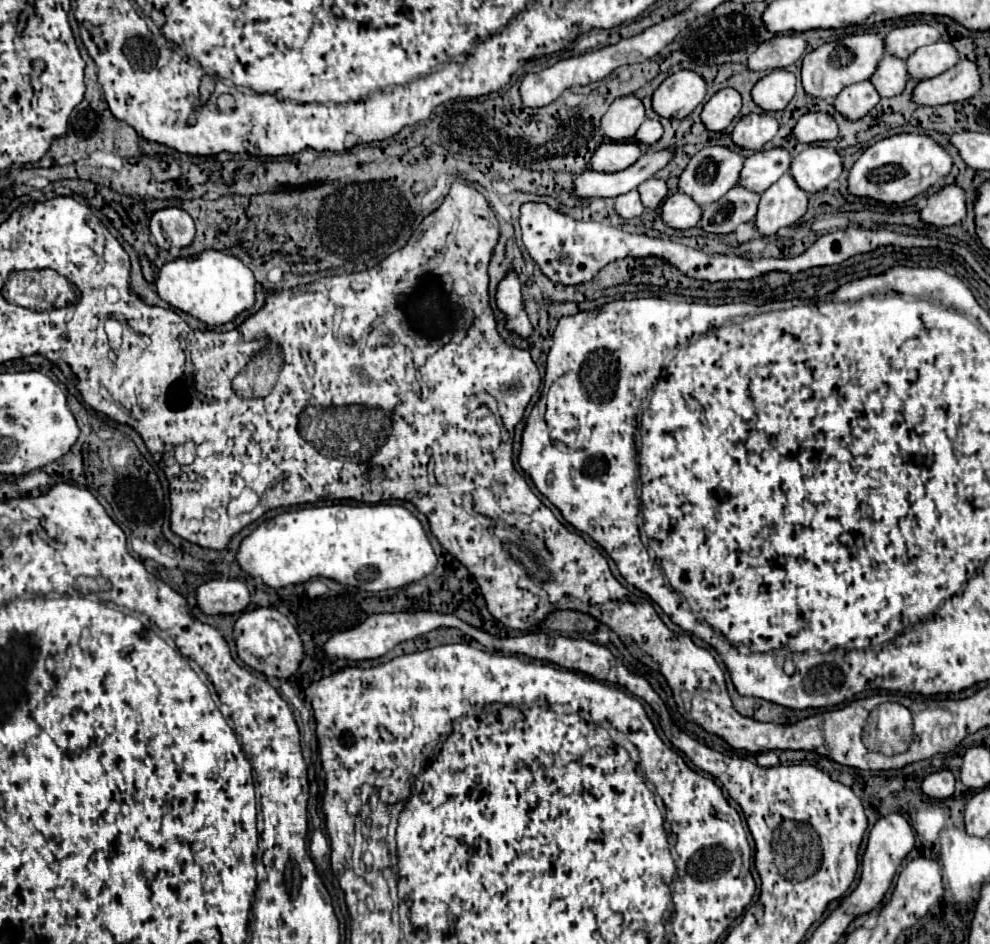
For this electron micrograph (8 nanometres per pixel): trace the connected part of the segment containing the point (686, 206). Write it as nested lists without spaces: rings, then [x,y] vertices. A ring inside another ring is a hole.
[[[677,192],[669,196],[661,208],[661,216],[667,222],[667,226],[677,230],[697,226],[701,220],[701,214],[703,214],[703,208],[695,204],[695,200],[691,200],[691,196],[687,196],[685,192]]]

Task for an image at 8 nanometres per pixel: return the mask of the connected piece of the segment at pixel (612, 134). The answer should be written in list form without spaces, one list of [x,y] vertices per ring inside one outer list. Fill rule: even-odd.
[[[629,94],[617,98],[609,106],[601,120],[601,128],[611,140],[631,140],[645,120],[647,114],[643,102],[635,94]]]

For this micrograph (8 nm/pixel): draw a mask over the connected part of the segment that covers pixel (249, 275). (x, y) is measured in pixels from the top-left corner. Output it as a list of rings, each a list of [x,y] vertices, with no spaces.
[[[203,250],[193,258],[175,258],[163,264],[155,276],[155,290],[161,300],[209,326],[225,324],[243,310],[251,308],[255,302],[253,286],[253,272],[235,256],[219,250]]]

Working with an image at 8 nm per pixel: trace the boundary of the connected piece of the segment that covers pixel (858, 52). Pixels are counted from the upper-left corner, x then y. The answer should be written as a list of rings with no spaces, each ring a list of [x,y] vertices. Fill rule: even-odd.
[[[859,34],[859,36],[847,36],[843,40],[827,42],[817,50],[805,54],[801,68],[803,88],[807,94],[815,98],[825,98],[825,100],[835,98],[845,86],[871,78],[883,54],[885,54],[885,40],[877,34]]]

